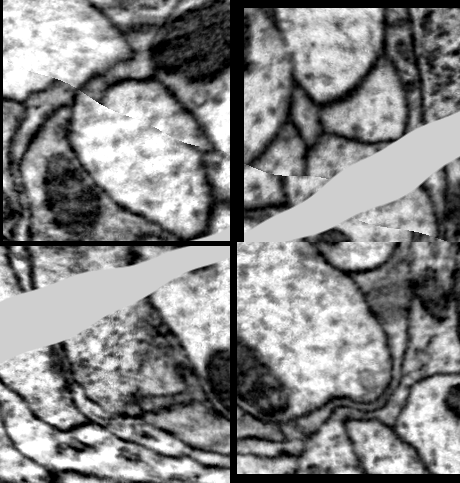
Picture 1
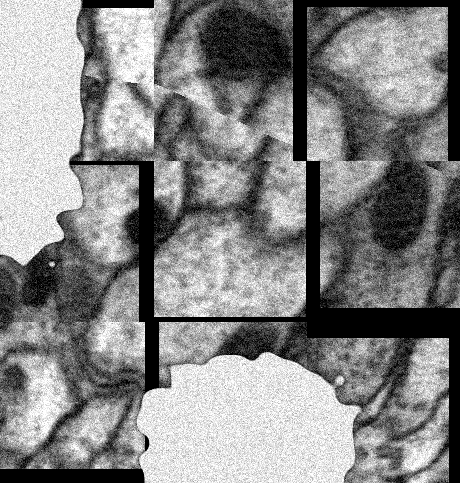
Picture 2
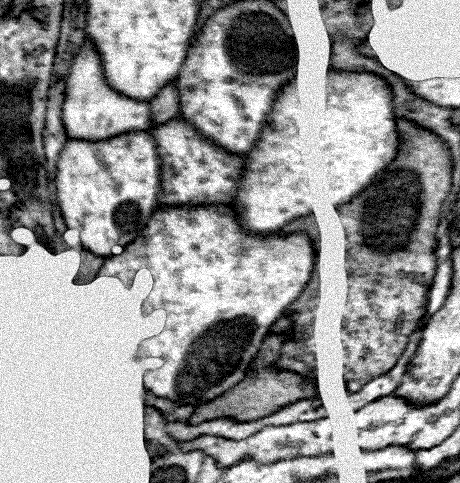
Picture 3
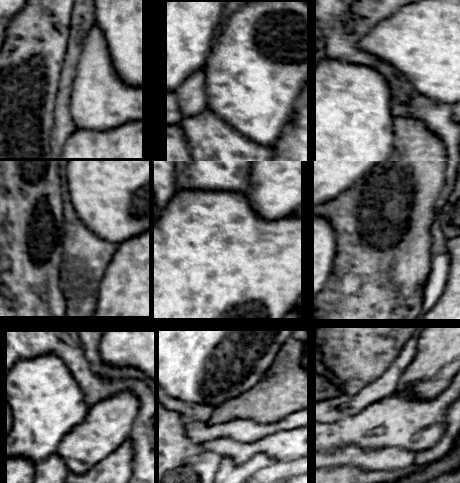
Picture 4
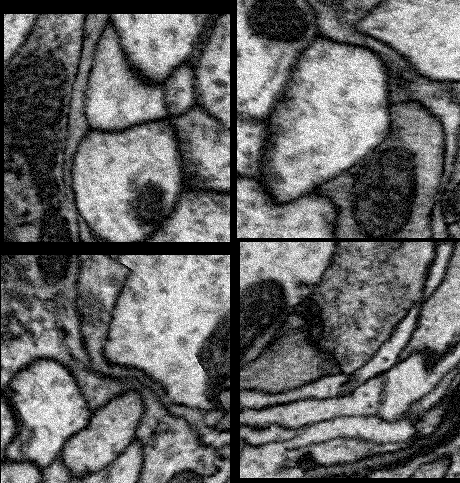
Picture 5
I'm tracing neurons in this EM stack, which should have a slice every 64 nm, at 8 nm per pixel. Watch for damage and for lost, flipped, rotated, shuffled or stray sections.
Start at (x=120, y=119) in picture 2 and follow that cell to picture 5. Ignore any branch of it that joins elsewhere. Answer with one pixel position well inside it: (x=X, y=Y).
(x=117, y=98)

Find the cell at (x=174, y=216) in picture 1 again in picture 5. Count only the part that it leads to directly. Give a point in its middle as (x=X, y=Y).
(x=337, y=108)

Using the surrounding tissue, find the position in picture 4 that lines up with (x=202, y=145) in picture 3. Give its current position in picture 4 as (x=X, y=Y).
(x=228, y=144)

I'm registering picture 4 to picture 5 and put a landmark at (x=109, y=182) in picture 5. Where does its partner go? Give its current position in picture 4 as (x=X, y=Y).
(x=106, y=172)

